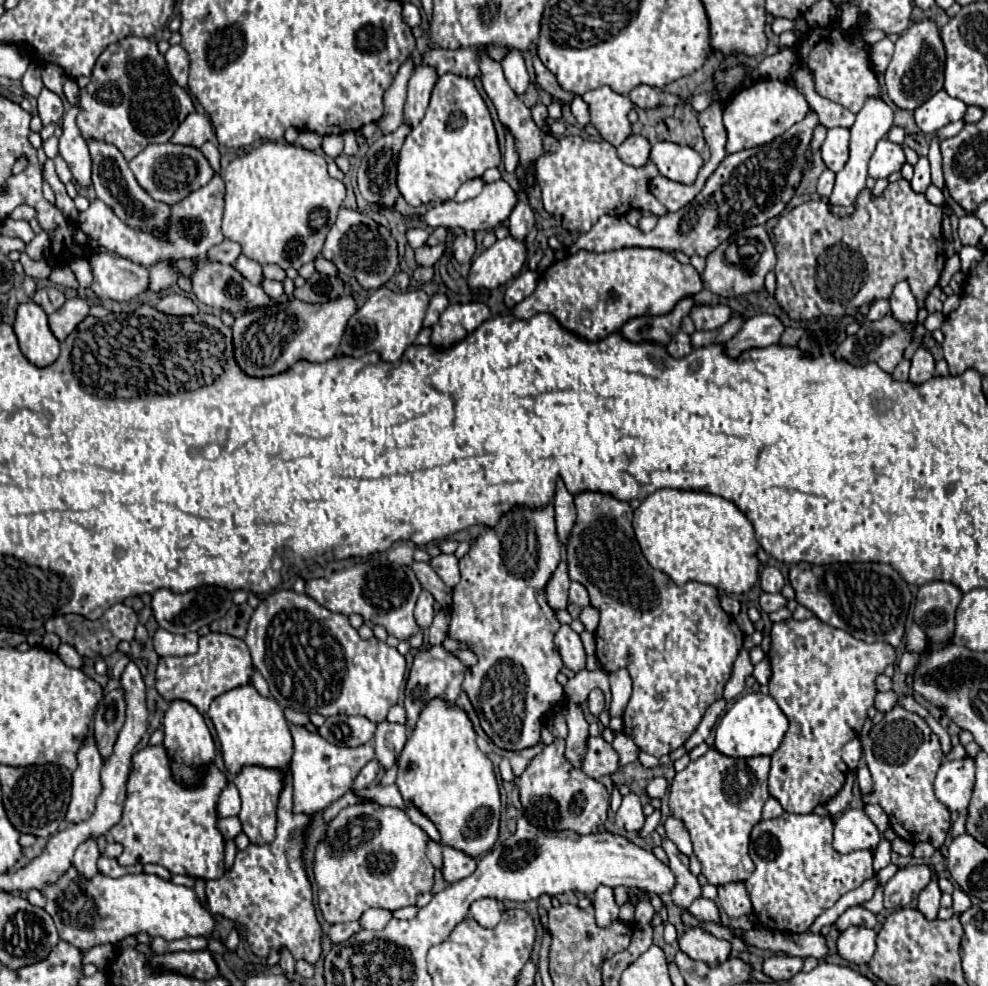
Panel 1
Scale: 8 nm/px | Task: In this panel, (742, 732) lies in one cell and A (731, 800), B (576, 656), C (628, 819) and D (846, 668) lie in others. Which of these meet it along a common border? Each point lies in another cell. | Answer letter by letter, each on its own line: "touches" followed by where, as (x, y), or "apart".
A: touches (739, 757)
B: apart
C: apart
D: touches (787, 720)

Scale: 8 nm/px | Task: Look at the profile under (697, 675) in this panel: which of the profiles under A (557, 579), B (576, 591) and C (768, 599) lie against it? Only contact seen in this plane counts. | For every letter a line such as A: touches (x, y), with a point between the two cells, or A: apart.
A: touches (567, 569)
B: touches (585, 589)
C: apart

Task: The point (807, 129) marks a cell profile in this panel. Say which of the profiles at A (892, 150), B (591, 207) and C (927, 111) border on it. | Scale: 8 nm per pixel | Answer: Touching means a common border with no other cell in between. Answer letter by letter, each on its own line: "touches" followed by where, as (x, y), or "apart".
A: apart
B: touches (599, 218)
C: apart

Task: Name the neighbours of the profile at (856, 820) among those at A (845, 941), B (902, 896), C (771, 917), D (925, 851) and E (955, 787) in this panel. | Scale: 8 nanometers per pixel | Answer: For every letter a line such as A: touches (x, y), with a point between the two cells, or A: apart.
A: apart
B: apart
C: touches (842, 852)
D: apart
E: apart

